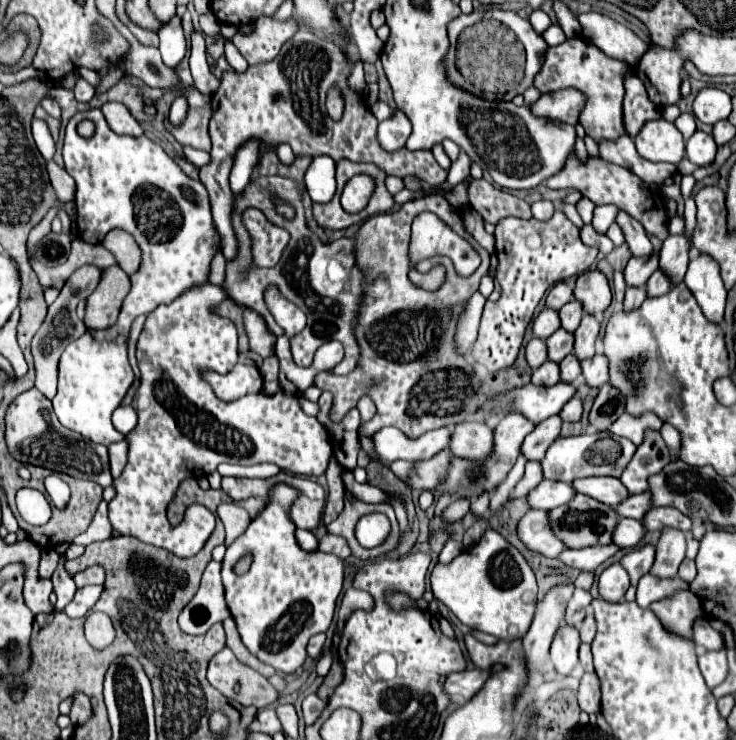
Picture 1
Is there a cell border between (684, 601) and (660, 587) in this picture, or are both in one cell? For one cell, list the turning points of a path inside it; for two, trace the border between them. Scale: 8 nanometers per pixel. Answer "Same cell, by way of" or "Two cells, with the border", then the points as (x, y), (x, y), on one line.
Two cells, with the border (649, 609), (649, 606), (653, 604), (653, 602), (669, 599), (671, 596), (677, 595), (679, 592), (682, 591), (690, 591)

